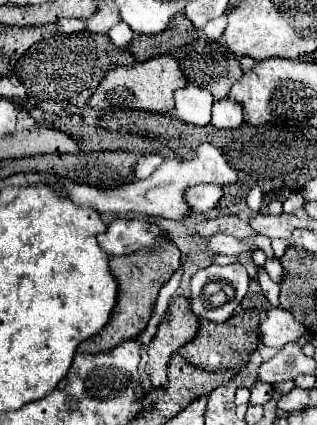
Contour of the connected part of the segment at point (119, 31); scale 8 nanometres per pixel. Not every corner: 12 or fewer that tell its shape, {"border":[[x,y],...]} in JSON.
{"border":[[126,22],[108,32],[116,46],[130,44],[134,32]]}

